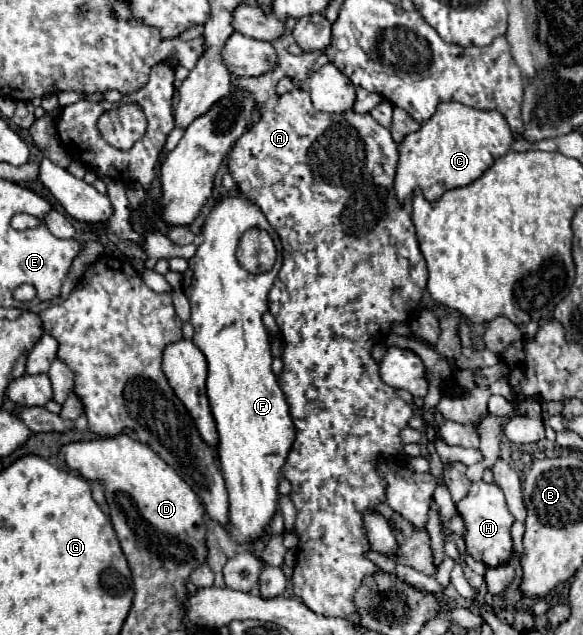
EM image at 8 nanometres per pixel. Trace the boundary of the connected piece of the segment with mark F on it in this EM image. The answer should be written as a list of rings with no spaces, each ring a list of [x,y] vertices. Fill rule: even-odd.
[[[235,189],[229,197],[223,197],[223,199],[215,205],[215,209],[209,213],[209,217],[207,217],[207,221],[205,221],[205,225],[203,225],[203,243],[197,247],[197,253],[189,259],[189,267],[187,267],[187,271],[183,273],[183,291],[185,291],[185,295],[187,295],[189,303],[191,303],[191,325],[193,325],[193,329],[195,329],[193,343],[201,349],[201,353],[203,353],[205,359],[207,359],[207,367],[209,367],[209,375],[207,375],[207,397],[209,397],[211,413],[213,413],[213,417],[215,417],[215,425],[217,425],[217,433],[219,433],[219,443],[217,443],[219,467],[221,467],[221,471],[223,471],[225,485],[227,485],[227,491],[229,491],[229,523],[227,523],[227,531],[229,531],[229,535],[233,537],[233,541],[237,541],[237,543],[251,543],[251,541],[261,539],[261,537],[265,535],[265,529],[269,527],[269,523],[271,523],[271,519],[273,519],[273,515],[275,515],[275,511],[277,511],[277,501],[279,501],[279,491],[277,491],[277,487],[279,487],[279,481],[281,481],[281,467],[283,467],[283,463],[285,463],[285,459],[287,459],[287,453],[289,453],[289,447],[293,445],[293,435],[295,435],[295,431],[293,431],[293,421],[291,421],[291,415],[289,415],[289,405],[287,405],[285,395],[283,395],[283,391],[281,391],[281,387],[279,387],[279,383],[277,383],[275,373],[271,371],[271,361],[273,361],[273,357],[271,357],[271,347],[269,347],[269,335],[267,335],[267,331],[265,331],[265,327],[263,327],[263,321],[261,321],[263,313],[267,311],[267,295],[269,295],[269,289],[271,289],[271,285],[273,285],[273,281],[275,281],[277,269],[271,269],[271,271],[267,271],[267,273],[257,273],[257,275],[253,275],[253,273],[245,271],[245,269],[237,263],[237,257],[235,257],[237,243],[239,243],[241,235],[243,235],[247,229],[251,229],[251,227],[273,231],[271,225],[267,223],[265,215],[261,215],[261,211],[257,209],[257,205],[249,203],[249,201]]]

